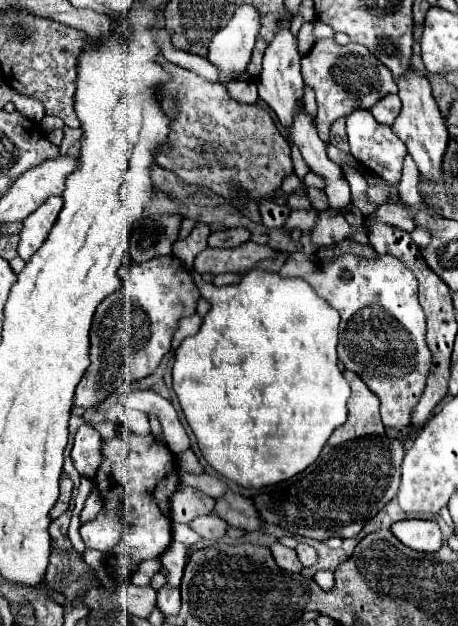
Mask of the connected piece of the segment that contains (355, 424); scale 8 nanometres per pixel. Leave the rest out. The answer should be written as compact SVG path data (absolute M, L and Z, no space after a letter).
M350 370L344 372L350 388L352 388L352 396L350 396L350 416L348 422L344 426L340 426L338 430L332 432L328 444L330 446L338 446L346 440L354 440L360 436L368 436L368 434L384 434L384 424L380 420L380 412L378 412L378 398L376 394L372 394L372 390Z

